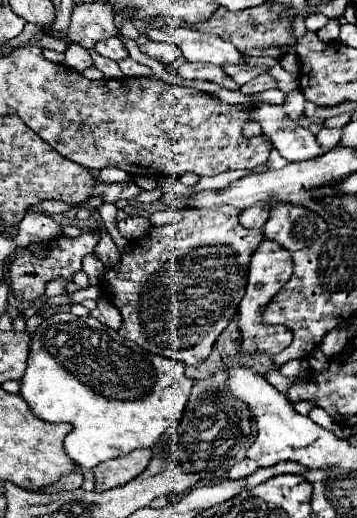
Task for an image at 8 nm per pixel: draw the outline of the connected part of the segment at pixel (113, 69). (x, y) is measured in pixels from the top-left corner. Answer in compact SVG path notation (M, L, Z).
M95 50L91 52L91 58L93 58L93 66L97 66L105 74L105 78L109 78L109 80L111 78L123 78L123 72L119 70L119 64L115 60L109 60L101 54L97 54Z

